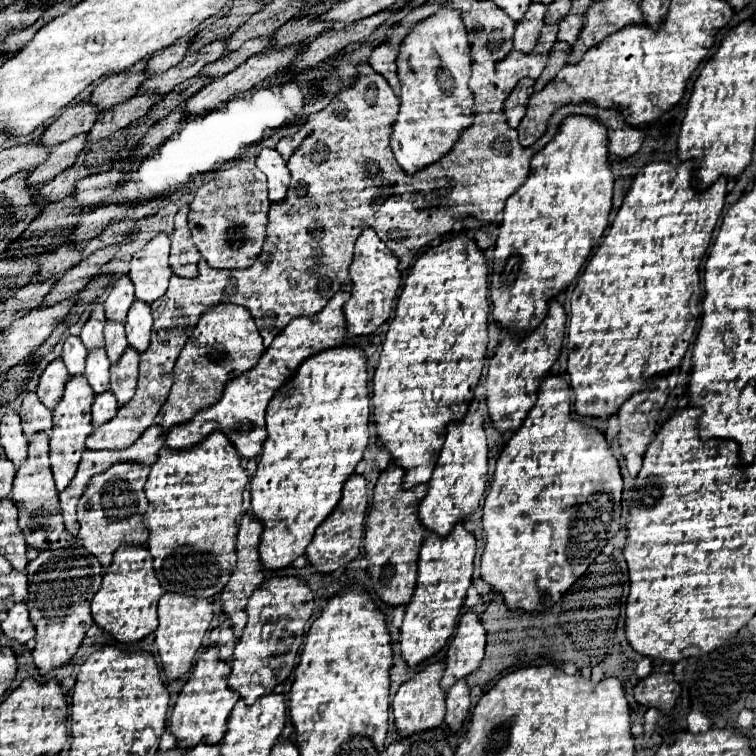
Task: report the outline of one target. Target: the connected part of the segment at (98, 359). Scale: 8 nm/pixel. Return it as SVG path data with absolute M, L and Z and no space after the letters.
M103 348L89 352L85 378L87 378L87 382L89 382L89 386L93 388L95 394L109 390L109 366L111 366L111 362L105 356Z

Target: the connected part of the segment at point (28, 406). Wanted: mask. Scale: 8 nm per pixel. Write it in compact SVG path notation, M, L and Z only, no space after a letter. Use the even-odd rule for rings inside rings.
M33 392L25 394L19 418L23 422L23 432L27 436L33 436L37 432L49 432L53 428L51 412L37 400L37 396Z

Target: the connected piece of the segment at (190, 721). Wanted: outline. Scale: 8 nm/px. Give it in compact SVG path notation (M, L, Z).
M205 648L193 668L191 678L179 692L177 704L171 714L171 726L169 732L177 738L177 742L183 742L183 748L193 748L193 744L219 744L225 734L227 718L239 700L237 692L229 690L227 678L229 678L229 664L219 660L219 648Z

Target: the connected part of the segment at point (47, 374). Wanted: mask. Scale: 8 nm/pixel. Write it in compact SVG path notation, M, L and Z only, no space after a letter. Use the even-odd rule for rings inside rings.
M61 358L53 360L45 368L45 372L41 374L37 396L49 410L53 410L55 404L61 400L63 388L65 388L65 380L69 380L69 372L67 372L67 368L65 368Z

